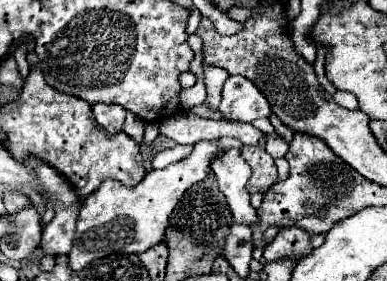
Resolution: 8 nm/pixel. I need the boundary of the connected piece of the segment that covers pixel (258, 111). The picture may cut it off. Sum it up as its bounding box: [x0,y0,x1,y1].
[218,76,272,122]

